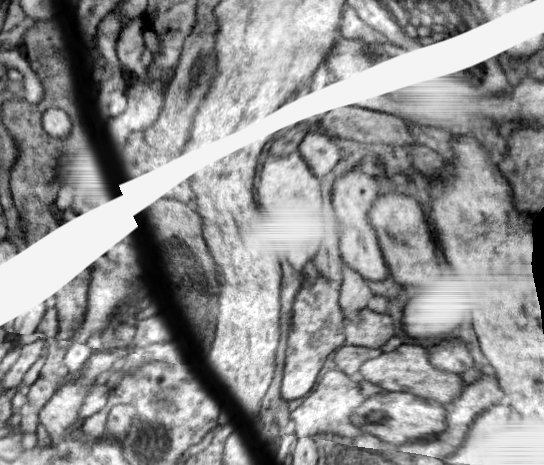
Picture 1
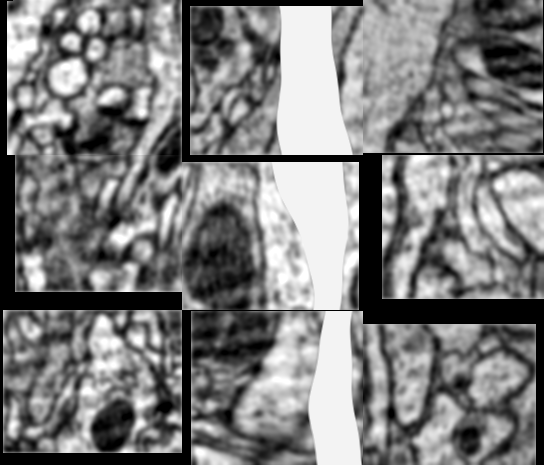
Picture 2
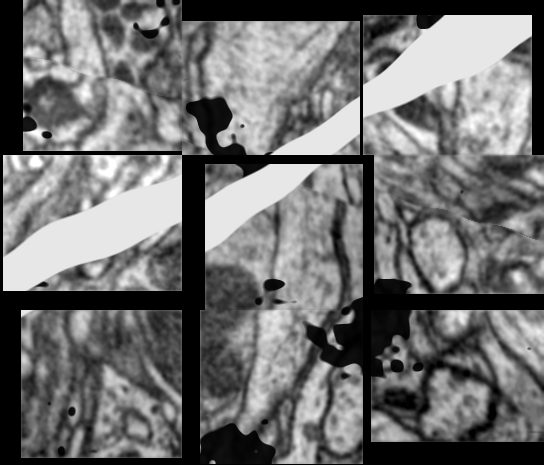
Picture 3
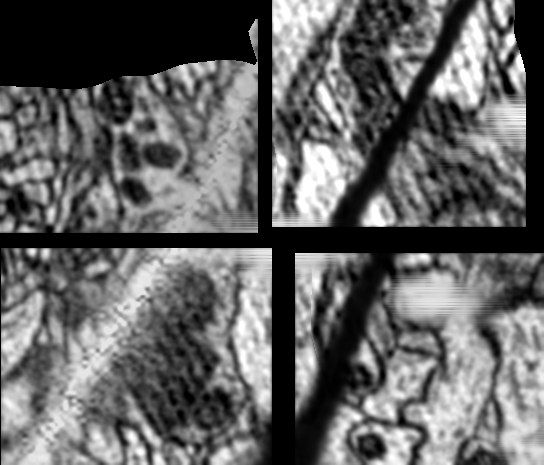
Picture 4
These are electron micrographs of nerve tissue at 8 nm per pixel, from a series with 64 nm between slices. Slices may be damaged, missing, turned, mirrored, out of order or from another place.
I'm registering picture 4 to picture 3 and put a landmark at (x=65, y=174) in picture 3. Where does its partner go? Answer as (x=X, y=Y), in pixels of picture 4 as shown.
(x=62, y=283)

